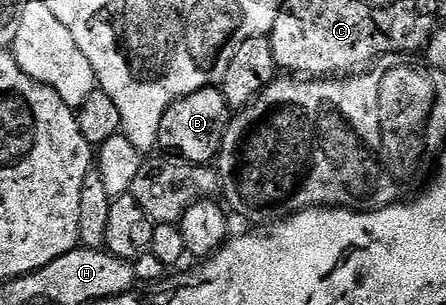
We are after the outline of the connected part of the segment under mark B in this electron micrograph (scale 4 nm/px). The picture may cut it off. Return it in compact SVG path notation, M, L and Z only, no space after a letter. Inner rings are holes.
M205 86L192 94L181 96L162 114L158 144L165 153L175 154L192 164L208 166L220 155L222 138L228 129L230 109L223 91Z

